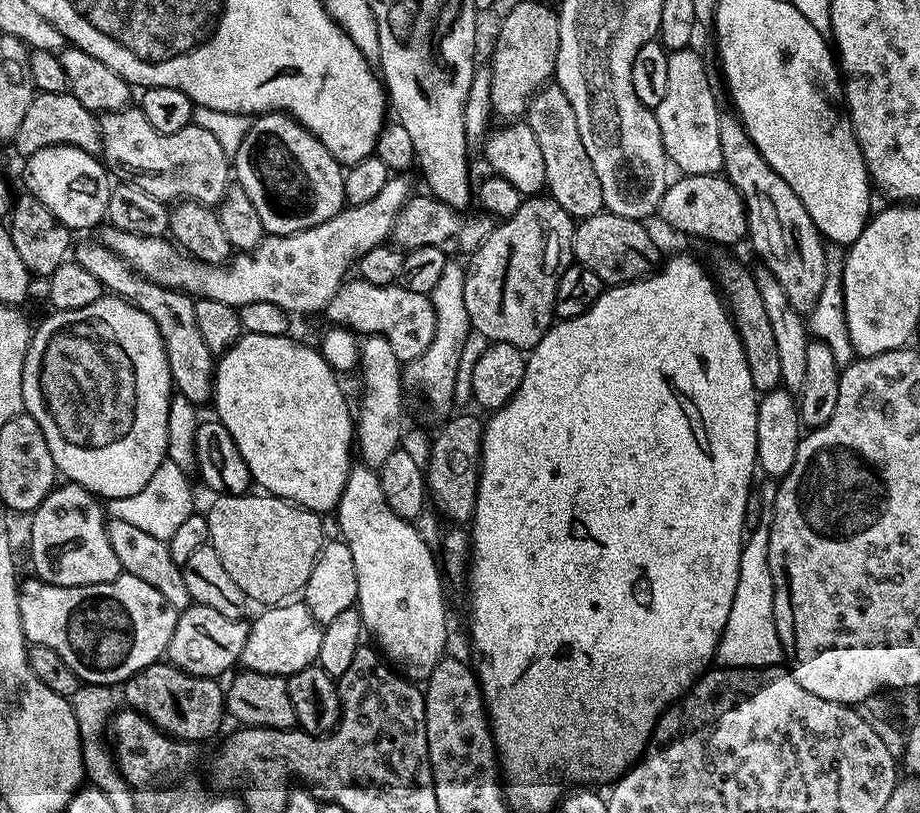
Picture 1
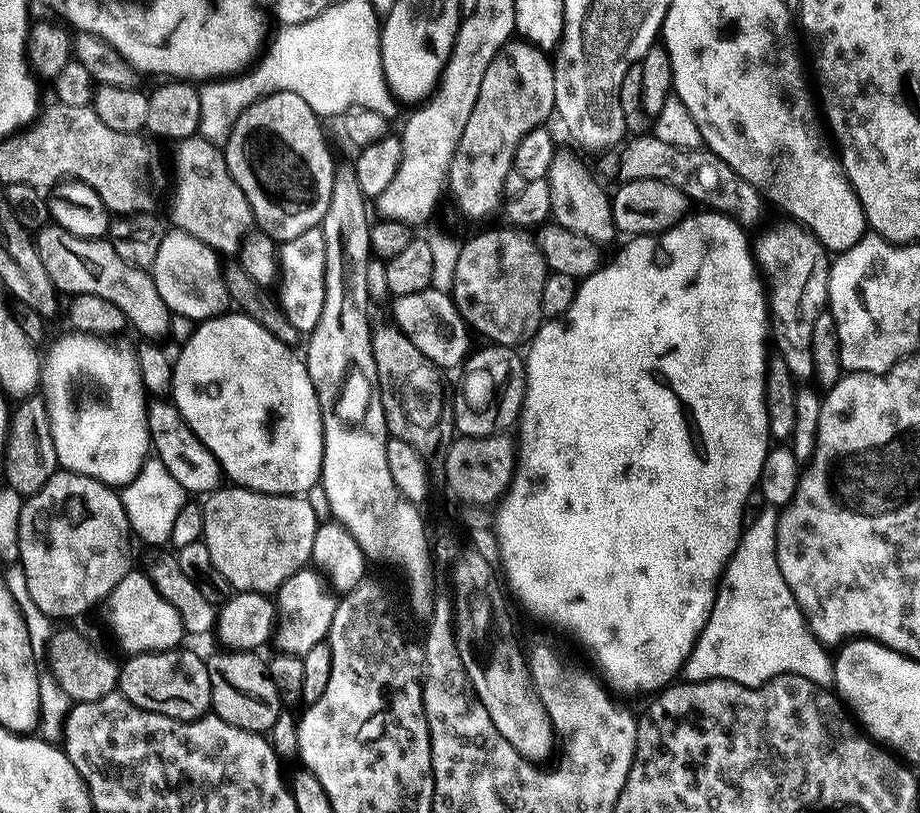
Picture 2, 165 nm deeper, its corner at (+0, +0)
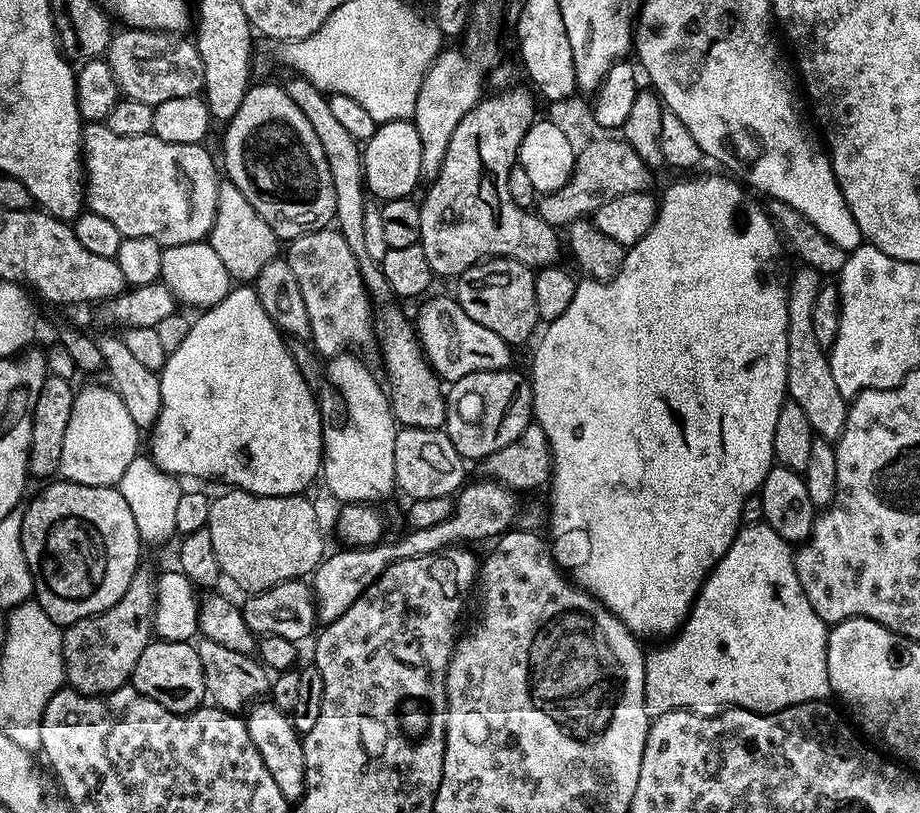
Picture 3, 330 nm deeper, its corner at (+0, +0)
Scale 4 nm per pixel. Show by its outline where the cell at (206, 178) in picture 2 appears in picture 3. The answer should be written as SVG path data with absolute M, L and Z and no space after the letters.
M231 182L220 185L214 226L208 233L206 241L214 248L231 279L236 282L255 281L262 266L266 266L266 262L275 260L278 256L276 231L260 217L254 206L250 206L250 202L246 202L246 194L242 194L242 190L238 190L238 186L234 186Z

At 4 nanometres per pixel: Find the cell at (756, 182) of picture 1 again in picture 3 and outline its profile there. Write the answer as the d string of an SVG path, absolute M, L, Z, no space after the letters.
M807 266L799 269L801 272L794 275L788 282L788 353L786 354L786 370L788 371L788 391L787 395L806 413L806 418L810 418L810 426L813 433L829 442L840 439L844 423L848 417L849 401L842 394L838 394L838 386L834 382L834 374L830 374L829 353L821 348L818 338L814 334L813 315L814 298L818 298L818 290L822 286L821 273L816 272Z

